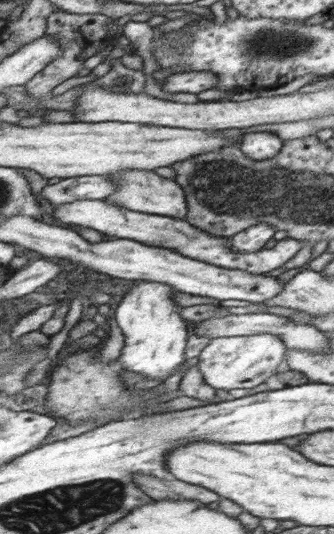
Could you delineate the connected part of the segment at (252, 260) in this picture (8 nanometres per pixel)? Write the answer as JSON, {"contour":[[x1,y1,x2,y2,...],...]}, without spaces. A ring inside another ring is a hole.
{"contour":[[79,200,58,208,51,216,59,222,65,223,66,226,77,225,94,228,111,237,131,239,151,246,173,249,195,260,222,266,226,269,246,270,248,273,256,275,264,275,265,272,277,270,301,250,301,241,287,237,277,241,272,248,263,247,257,252,239,252,234,250,232,237,209,234,185,218,178,219,177,217,165,217,160,214,135,212,108,200]]}

